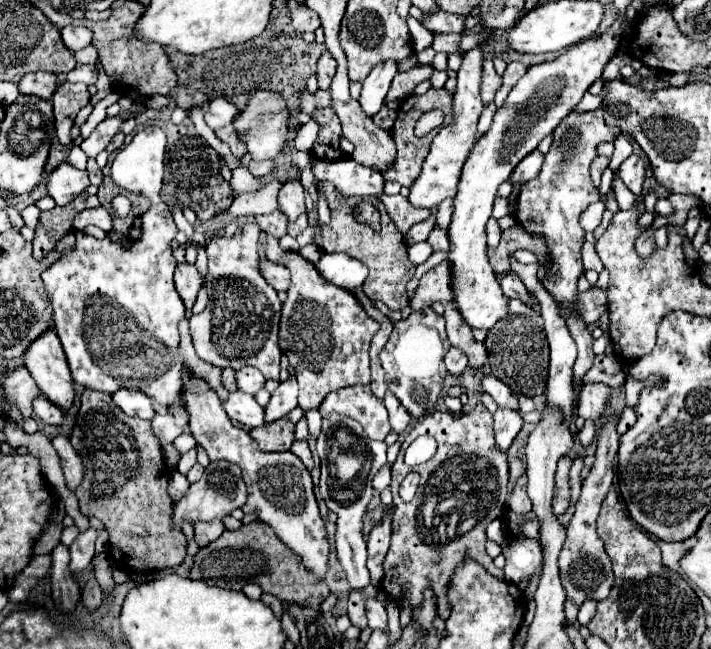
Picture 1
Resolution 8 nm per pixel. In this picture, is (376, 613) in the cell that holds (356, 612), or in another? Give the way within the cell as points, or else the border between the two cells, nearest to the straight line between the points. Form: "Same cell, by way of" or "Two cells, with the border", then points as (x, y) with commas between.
Two cells, with the border (367, 597), (365, 608), (366, 615), (368, 618), (368, 627)

